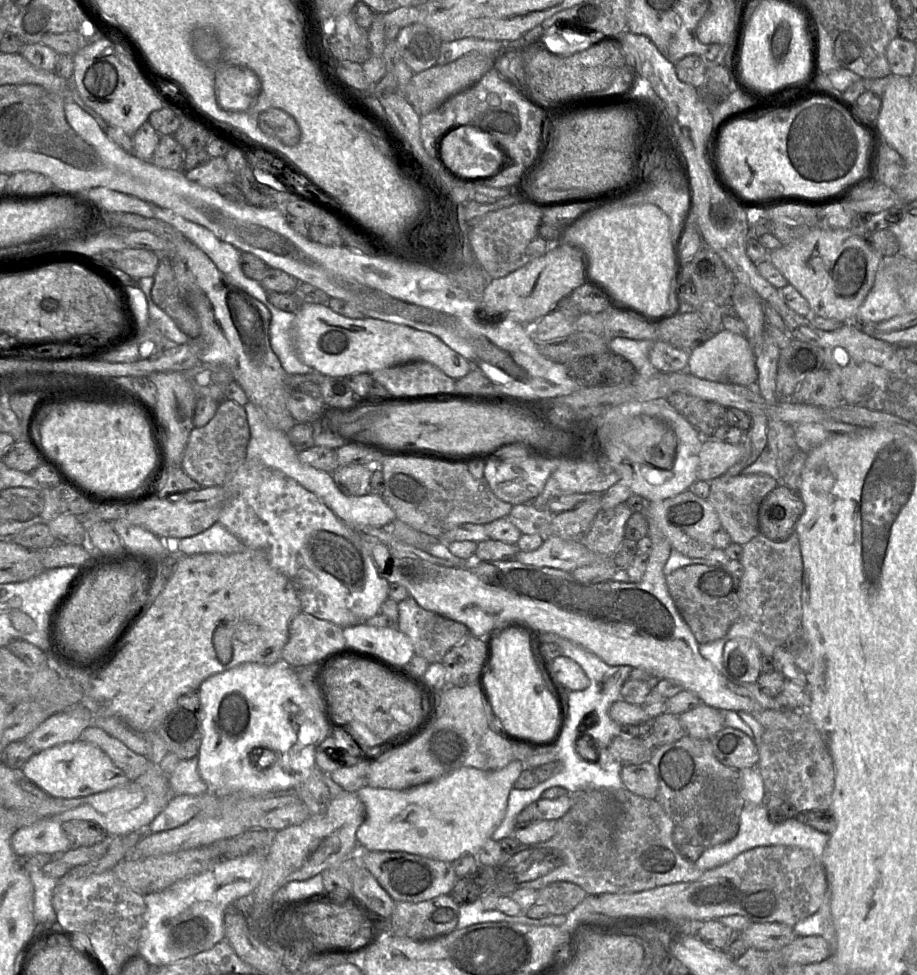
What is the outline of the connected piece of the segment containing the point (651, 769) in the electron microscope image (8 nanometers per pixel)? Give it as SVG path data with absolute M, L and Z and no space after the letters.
M685 734L676 742L660 746L649 762L623 766L621 779L632 793L657 801L674 825L688 833L690 843L694 845L710 848L732 840L738 833L745 805L740 770L717 760L711 740L699 740Z

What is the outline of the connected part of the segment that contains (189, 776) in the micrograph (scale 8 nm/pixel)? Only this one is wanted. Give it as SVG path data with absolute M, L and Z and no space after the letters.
M198 756L180 760L175 770L169 775L171 797L178 795L202 795L208 787L199 772Z

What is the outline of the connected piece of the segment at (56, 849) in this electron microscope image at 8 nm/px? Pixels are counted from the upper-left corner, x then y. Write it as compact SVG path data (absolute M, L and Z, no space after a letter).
M41 819L17 828L10 843L19 858L36 853L60 855L74 848L62 830L61 823L51 819Z

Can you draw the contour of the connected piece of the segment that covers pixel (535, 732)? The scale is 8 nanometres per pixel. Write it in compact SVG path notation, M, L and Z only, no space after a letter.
M516 629L505 631L493 641L492 651L485 685L500 724L511 734L537 743L554 741L561 726L561 711L544 685L528 635Z

